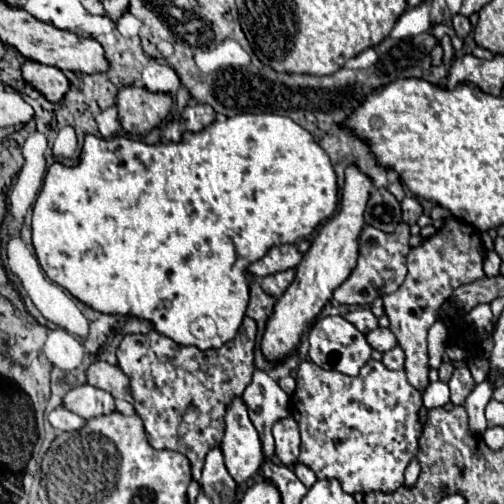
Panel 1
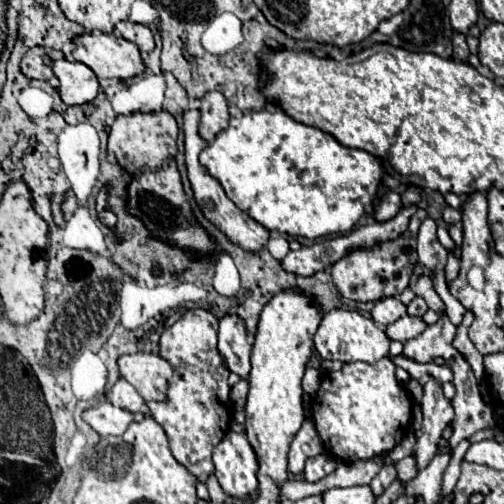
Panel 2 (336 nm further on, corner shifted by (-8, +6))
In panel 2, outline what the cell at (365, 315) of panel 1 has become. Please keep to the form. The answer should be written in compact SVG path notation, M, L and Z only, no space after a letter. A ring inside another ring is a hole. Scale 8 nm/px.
M382 298L372 308L372 320L380 326L388 326L406 314L406 306L396 298Z

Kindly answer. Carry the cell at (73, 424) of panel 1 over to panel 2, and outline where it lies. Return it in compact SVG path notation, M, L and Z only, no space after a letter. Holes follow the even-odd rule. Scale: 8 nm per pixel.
M102 402L94 408L86 408L82 412L84 422L88 422L100 436L116 436L122 434L132 420L142 420L144 414L132 414L122 408L112 406L110 402Z

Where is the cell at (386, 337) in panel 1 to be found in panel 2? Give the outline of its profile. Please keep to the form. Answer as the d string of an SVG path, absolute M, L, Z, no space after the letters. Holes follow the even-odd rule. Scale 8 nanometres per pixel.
M402 316L398 318L394 324L390 324L386 328L386 336L390 340L398 340L398 342L406 342L406 340L412 340L416 336L420 336L424 330L428 328L428 324L422 320L422 318L416 318L416 316Z

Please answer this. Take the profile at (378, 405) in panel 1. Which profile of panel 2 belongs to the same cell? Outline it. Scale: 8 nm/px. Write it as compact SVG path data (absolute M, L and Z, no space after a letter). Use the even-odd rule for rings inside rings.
M382 358L374 364L352 362L352 364L344 364L336 372L324 374L316 400L318 402L314 404L314 412L312 412L314 426L324 442L324 450L340 462L372 460L376 456L382 456L390 452L396 444L400 444L412 426L412 400L408 392L398 384L396 366L390 358Z

